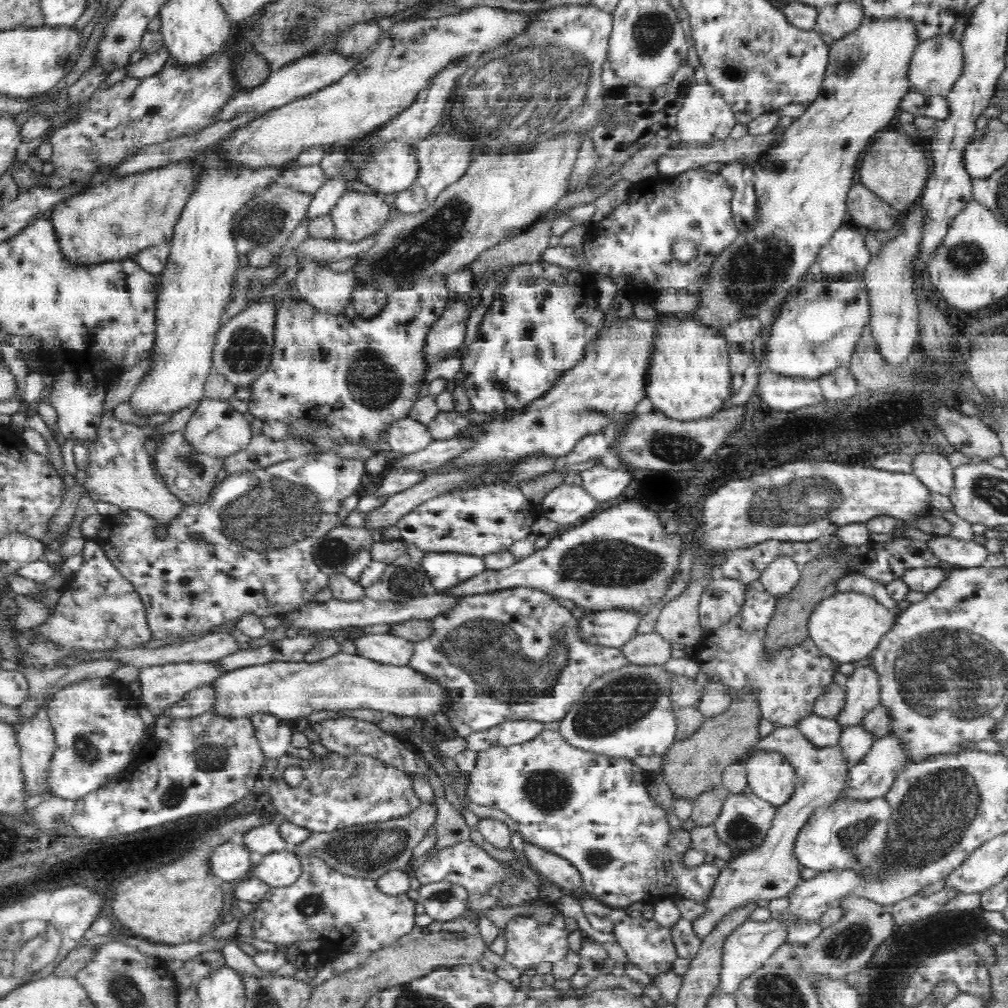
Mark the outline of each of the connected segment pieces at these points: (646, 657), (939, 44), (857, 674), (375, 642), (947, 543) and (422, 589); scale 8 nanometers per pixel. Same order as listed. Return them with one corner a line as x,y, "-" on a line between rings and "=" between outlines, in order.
656,630
633,636
621,646
621,650
631,664
638,666
664,666
671,658
670,643
=
944,34
919,44
908,68
907,76
912,90
922,91
924,95
940,94
946,97
962,75
963,65
961,41
958,42
950,34
=
858,667
854,670
852,675
847,676
847,682
845,684
845,706
842,709
840,714
837,714
837,717
834,718
841,723
843,728
848,728
859,724
861,720
879,704
880,700
880,685
879,685
879,676
877,676
874,667
=
359,633
353,638
358,655
388,666
408,666
415,643
388,633
=
949,535
928,540
928,548
938,559
951,564
954,568
978,568
985,566
987,556
985,546
976,542
965,542
=
410,561
406,566
386,565
385,570
378,582
364,590
365,597
400,604
436,592
426,570
418,562

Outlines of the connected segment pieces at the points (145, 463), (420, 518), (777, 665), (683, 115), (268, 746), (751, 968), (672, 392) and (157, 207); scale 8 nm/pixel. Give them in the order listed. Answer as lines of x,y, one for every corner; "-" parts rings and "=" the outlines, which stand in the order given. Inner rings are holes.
194,402
182,410
172,413
172,416
165,424
145,426
141,429
138,425
130,422
121,422
114,417
113,410
103,414
100,424
97,426
97,441
89,442
88,459
85,466
85,488
89,497
94,502
110,502
124,510
140,510
150,515
159,524
159,528
170,526
170,522
177,520
182,515
184,502
177,495
172,494
165,483
160,484
154,477
155,470
152,470
152,459
150,453
144,449
144,442
148,436
158,432
171,433
183,430
188,419
192,416
197,402
=
490,483
452,489
444,494
433,496
426,502
421,502
414,510
402,516
396,527
400,530
401,540
416,545
426,552
456,552
471,556
486,556
498,552
509,551
516,542
532,534
532,525
538,519
539,508
530,502
520,489
510,483
=
759,581
748,585
747,589
742,610
718,628
710,630
694,646
696,652
689,658
700,664
701,672
693,681
701,690
710,681
722,684
734,701
746,693
754,693
762,718
770,720
776,728
797,726
798,721
814,714
814,701
824,693
824,686
832,682
836,672
835,661
823,655
810,637
803,639
798,646
779,650
772,659
768,659
763,640
778,598
764,590
=
698,80
688,89
684,106
677,114
676,128
682,145
699,146
710,145
716,140
725,140
736,124
736,117
724,99
716,93
714,88
711,88
710,84
=
256,713
249,718
253,724
260,748
264,751
265,760
277,759
288,750
292,729
281,718
270,713
=
748,918
748,920
744,921
724,941
721,956
722,970
720,970
720,978
715,992
736,995
742,980
746,980
750,974
758,970
776,949
785,944
787,934
788,926
785,925
783,920
770,919
759,922
=
689,314
660,316
658,332
655,332
654,324
646,384
646,397
649,397
654,410
678,421
712,418
721,411
732,394
727,344
716,328
698,323
=
184,159
82,190
56,204
47,217
54,225
64,257
74,264
132,259
141,250
170,244
192,184
198,178
199,166
194,159

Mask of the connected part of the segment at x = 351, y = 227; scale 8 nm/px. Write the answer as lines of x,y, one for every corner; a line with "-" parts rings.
346,191
338,199
336,206
329,212
335,226
333,239
358,242
371,234
375,234
387,222
391,207
392,205
384,202
382,194

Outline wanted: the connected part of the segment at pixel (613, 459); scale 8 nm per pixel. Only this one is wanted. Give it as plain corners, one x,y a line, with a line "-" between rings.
601,432
582,436
570,454
555,459
554,470
552,471
562,472
561,468
564,466
580,464
580,462
592,459
599,460
604,466
614,469
624,467
618,457
611,452
610,445
610,440

